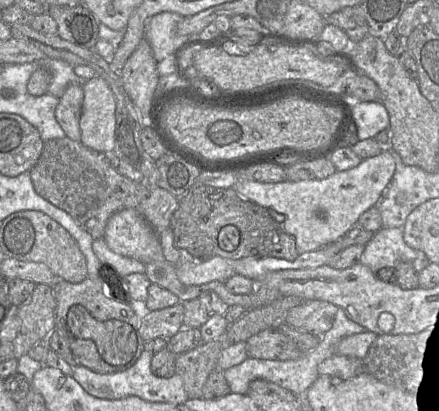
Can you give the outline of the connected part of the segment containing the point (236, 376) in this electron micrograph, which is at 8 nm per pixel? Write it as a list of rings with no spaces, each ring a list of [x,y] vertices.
[[[338,308],[331,329],[320,337],[320,342],[314,350],[309,353],[304,353],[301,358],[280,361],[248,357],[243,362],[226,369],[223,373],[230,387],[231,393],[248,395],[250,383],[256,379],[263,379],[289,390],[294,395],[299,395],[300,393],[306,392],[318,378],[318,365],[323,360],[336,355],[337,344],[342,338],[365,331],[367,330],[364,327],[349,320],[344,311],[341,308]]]

